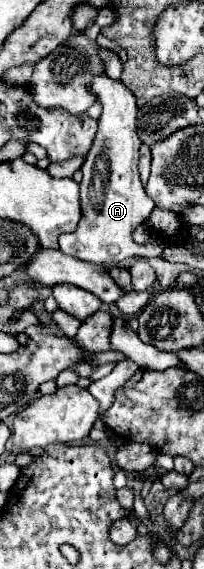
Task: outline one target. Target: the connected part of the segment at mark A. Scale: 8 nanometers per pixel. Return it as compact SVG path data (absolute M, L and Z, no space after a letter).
M105 72L93 76L93 94L103 106L99 118L99 130L95 134L93 146L81 166L81 208L83 218L73 234L59 236L59 250L73 258L93 262L93 264L119 264L127 258L154 258L161 256L163 248L148 242L135 244L133 232L143 224L155 204L145 196L143 184L139 180L137 162L141 140L137 136L137 102L133 92L121 82L109 78Z

